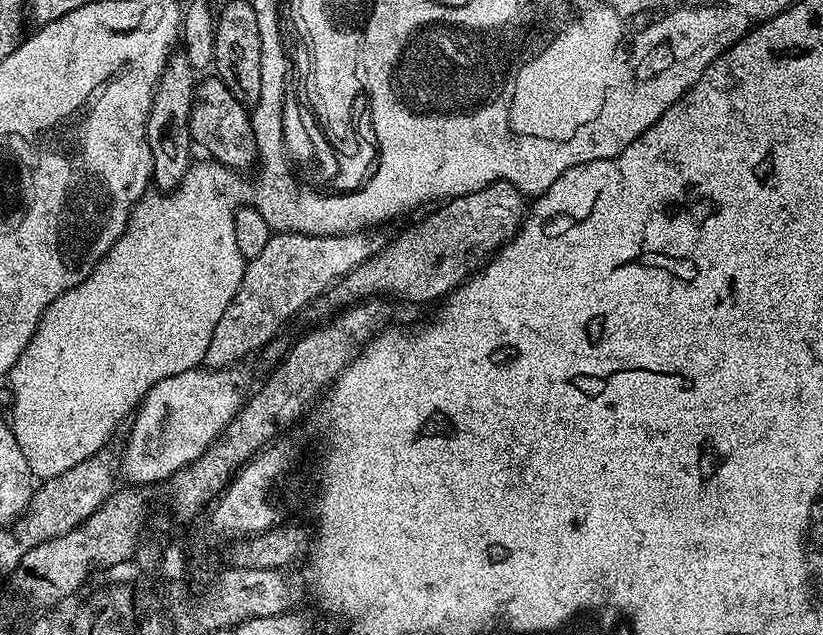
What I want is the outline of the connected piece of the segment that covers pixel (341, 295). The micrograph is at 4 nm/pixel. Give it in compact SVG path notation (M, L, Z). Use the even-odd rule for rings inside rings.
M499 180L482 190L451 197L437 208L440 209L410 225L401 236L389 239L376 255L312 301L310 312L317 316L317 321L327 321L340 309L375 296L405 296L416 304L447 297L516 235L526 215L526 196L510 182Z

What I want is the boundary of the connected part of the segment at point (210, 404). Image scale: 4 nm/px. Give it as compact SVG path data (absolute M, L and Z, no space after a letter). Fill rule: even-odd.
M201 366L153 384L134 414L128 441L122 444L119 471L123 479L128 479L132 486L171 481L174 473L216 443L246 401L248 376L242 369L233 366L213 370Z

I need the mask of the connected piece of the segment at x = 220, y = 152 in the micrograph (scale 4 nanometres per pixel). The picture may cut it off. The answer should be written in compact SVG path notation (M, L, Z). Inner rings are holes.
M212 74L209 80L201 79L196 86L196 99L192 105L190 130L193 141L209 152L215 163L223 164L225 168L245 170L257 163L256 131L252 125L253 117L248 116L249 109L222 82L220 77Z

